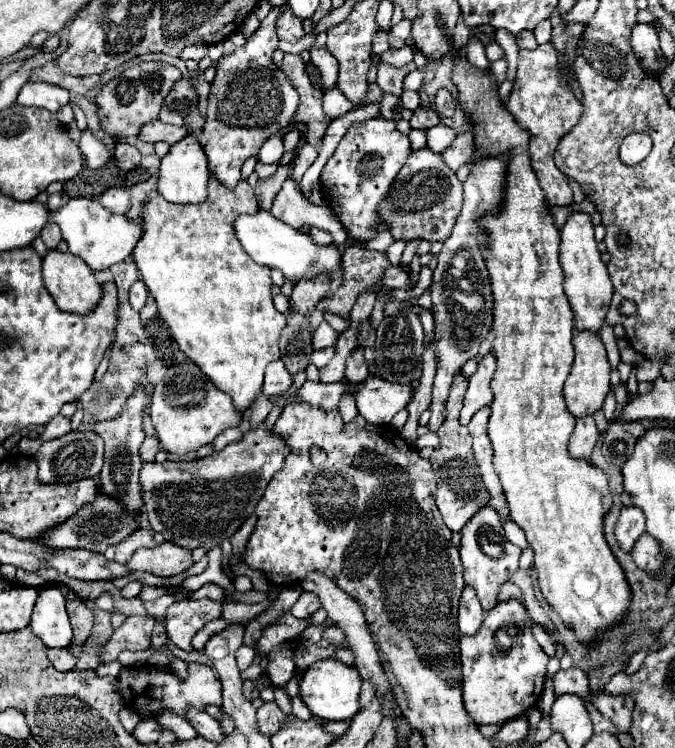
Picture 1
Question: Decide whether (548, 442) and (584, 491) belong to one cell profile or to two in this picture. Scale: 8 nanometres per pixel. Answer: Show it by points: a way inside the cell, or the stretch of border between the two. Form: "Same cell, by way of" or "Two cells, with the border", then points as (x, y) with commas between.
Same cell, by way of (558, 461), (576, 480)

